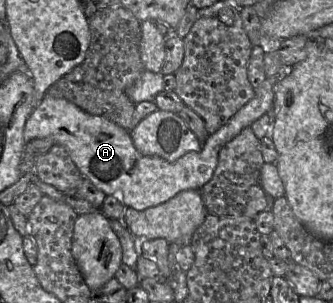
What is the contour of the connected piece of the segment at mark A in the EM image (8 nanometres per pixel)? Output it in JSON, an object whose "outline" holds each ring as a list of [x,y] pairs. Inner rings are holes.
{"outline":[[[288,68],[267,78],[254,97],[217,132],[203,142],[200,152],[188,152],[175,162],[157,156],[146,156],[136,148],[130,132],[102,116],[89,114],[75,104],[48,93],[29,115],[24,128],[25,144],[38,138],[52,138],[63,146],[84,178],[89,179],[106,195],[116,197],[124,206],[136,210],[158,206],[185,190],[200,190],[209,182],[218,164],[222,147],[243,129],[273,108],[274,85],[288,73]]]}

